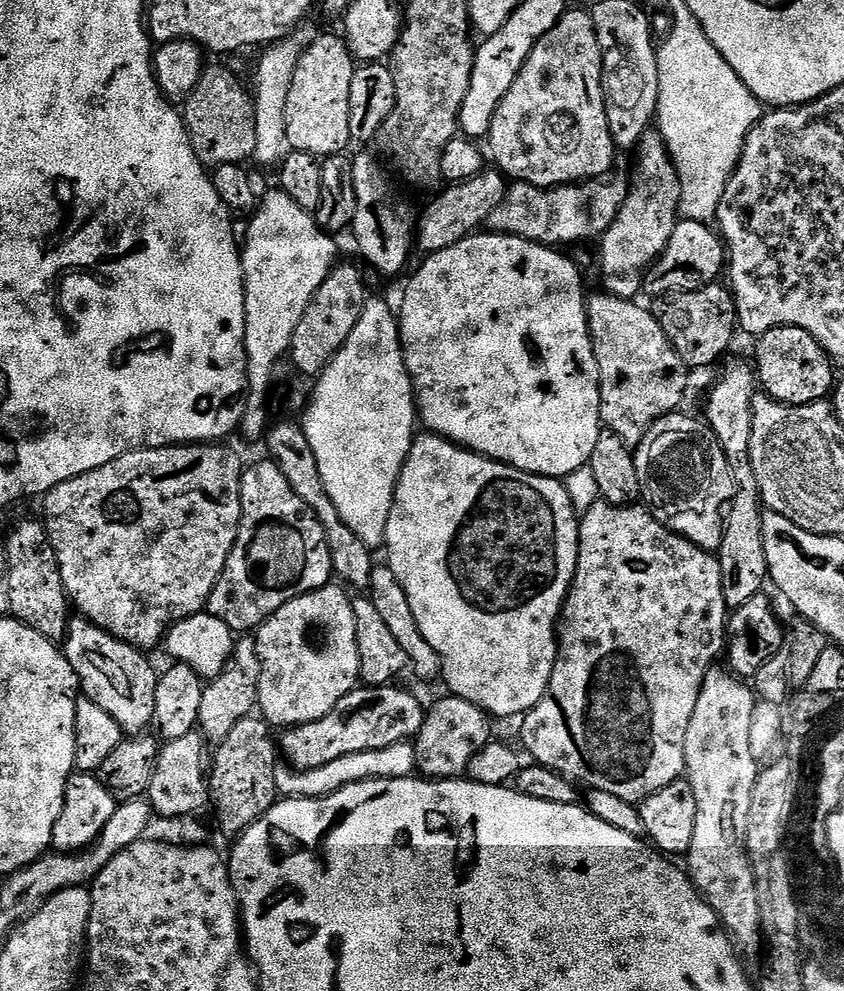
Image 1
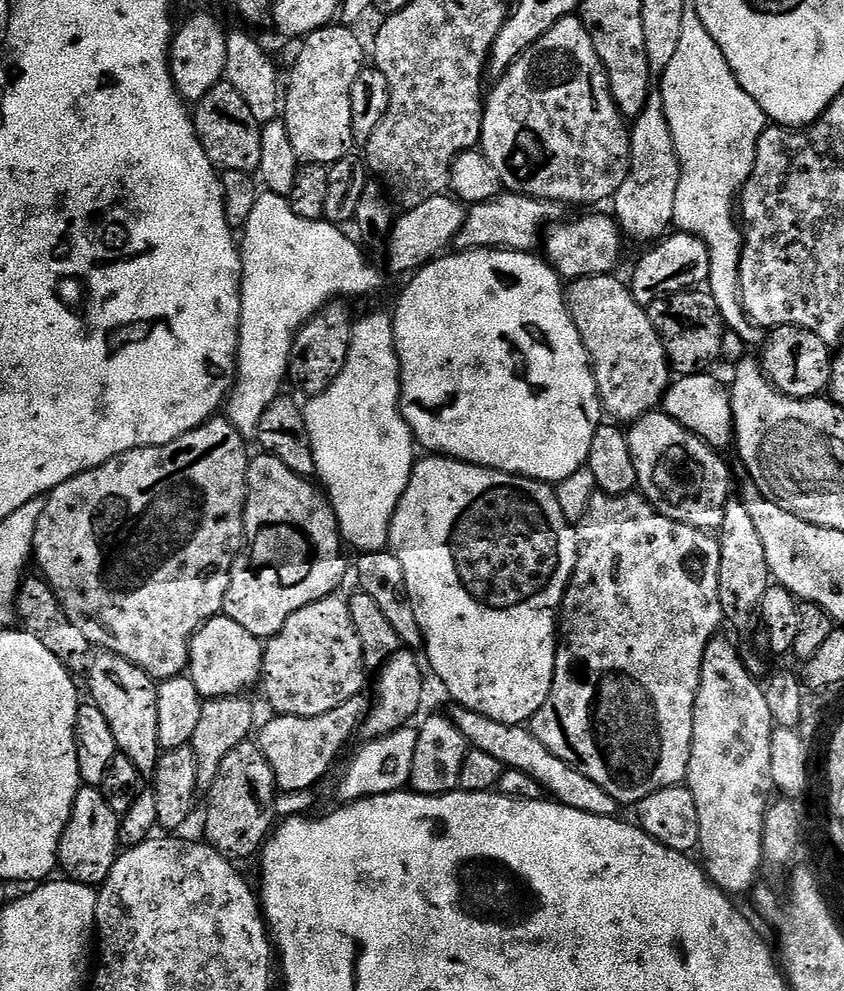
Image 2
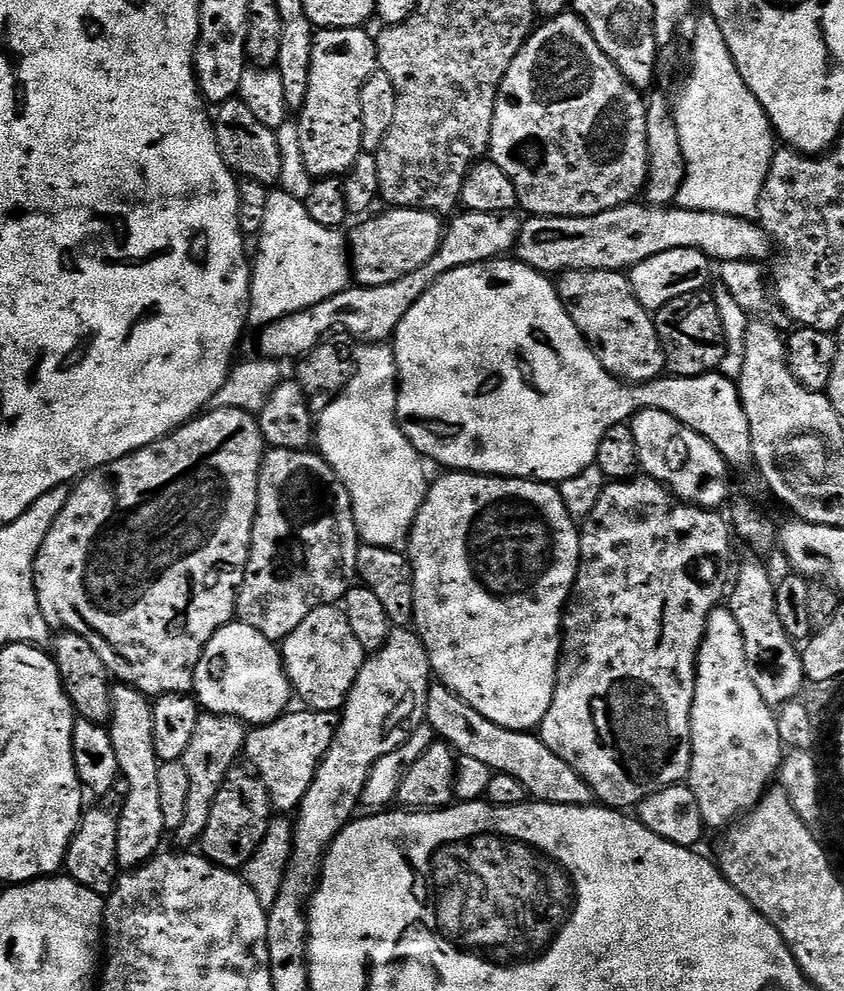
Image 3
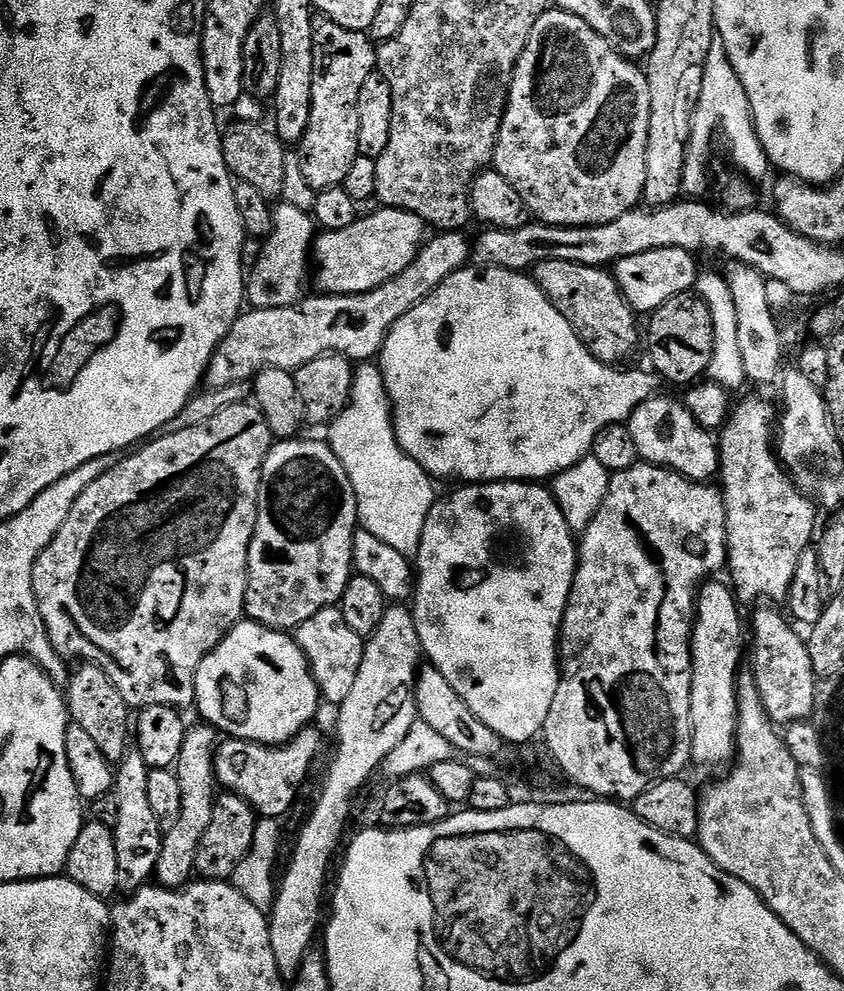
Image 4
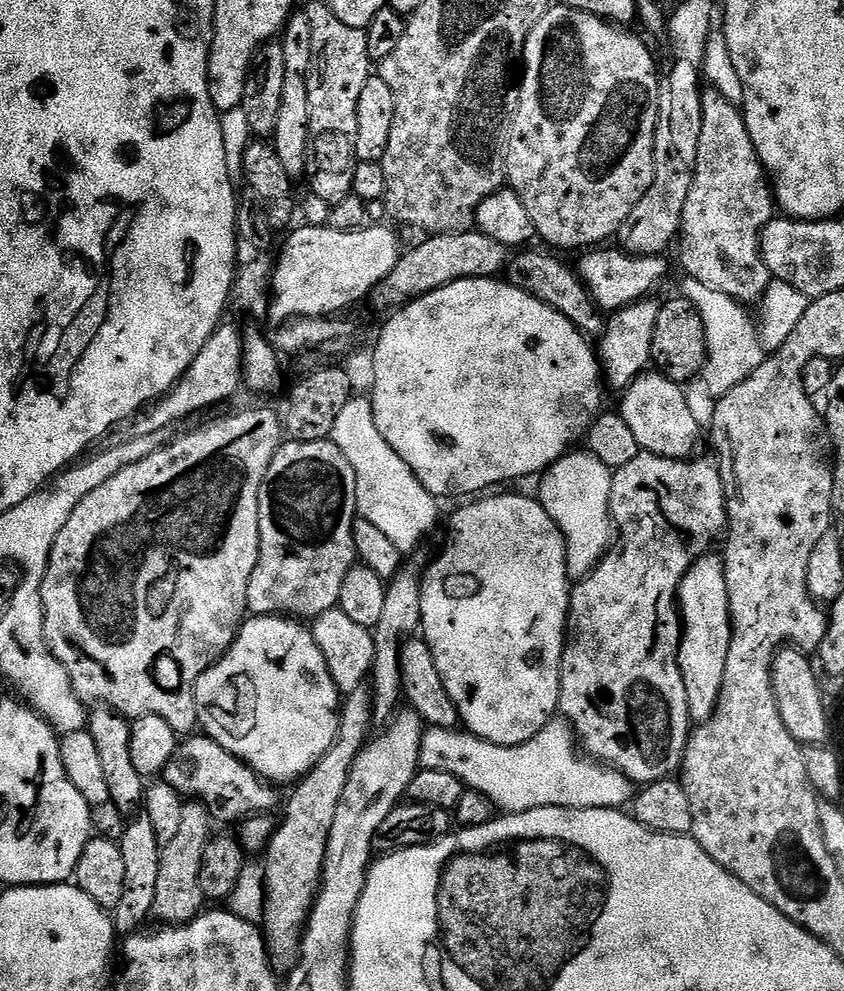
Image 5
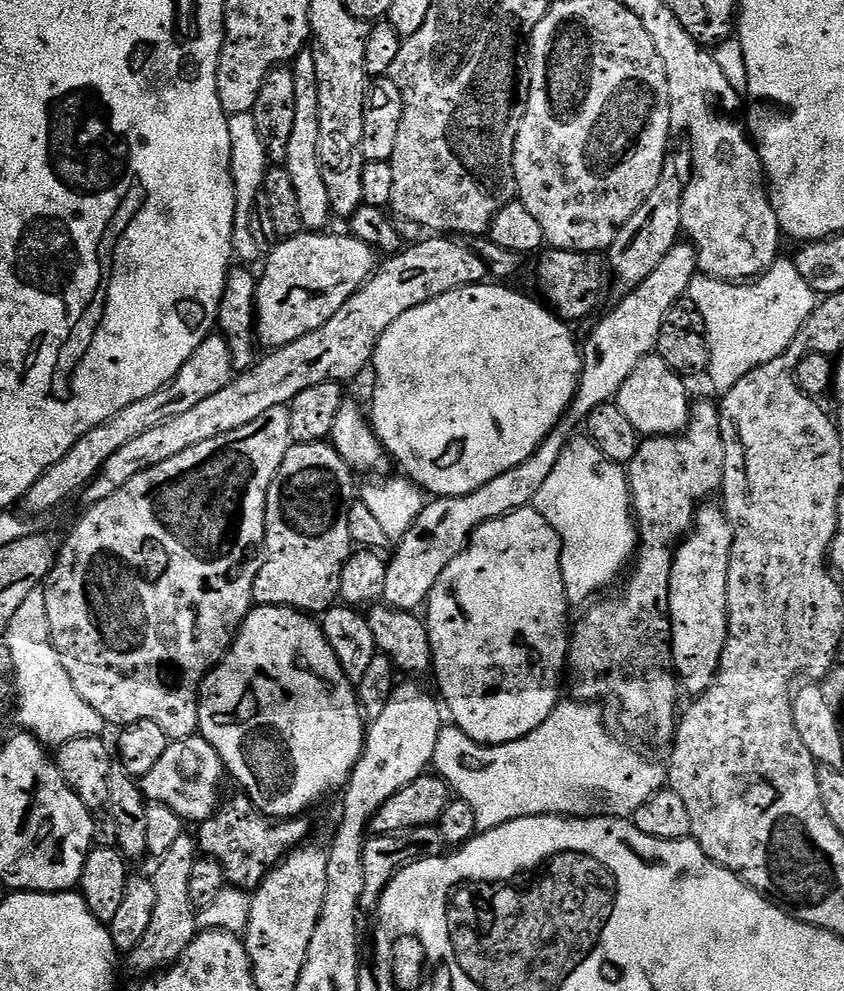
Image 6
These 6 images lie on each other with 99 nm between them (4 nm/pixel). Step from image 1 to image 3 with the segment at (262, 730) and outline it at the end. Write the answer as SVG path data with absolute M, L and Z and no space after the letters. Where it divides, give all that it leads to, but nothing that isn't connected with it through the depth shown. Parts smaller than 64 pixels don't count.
M237 766L228 771L227 777L214 798L214 810L210 810L210 822L198 841L199 851L219 868L243 869L254 850L266 838L268 823L274 818L272 799L259 776L247 767Z

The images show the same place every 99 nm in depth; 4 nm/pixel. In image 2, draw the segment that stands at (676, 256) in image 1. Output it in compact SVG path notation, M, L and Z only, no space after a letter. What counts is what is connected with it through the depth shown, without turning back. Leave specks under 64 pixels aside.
M677 231L676 236L668 234L663 237L640 261L632 272L630 287L632 296L645 306L652 304L663 296L672 296L675 292L686 292L707 285L710 274L710 254L708 247L697 236Z

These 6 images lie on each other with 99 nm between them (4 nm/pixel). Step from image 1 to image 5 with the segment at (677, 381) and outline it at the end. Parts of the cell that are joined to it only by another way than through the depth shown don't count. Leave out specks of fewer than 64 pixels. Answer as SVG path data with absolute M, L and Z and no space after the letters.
M532 250L521 251L509 261L506 269L507 283L522 289L534 298L538 298L538 302L558 310L558 314L565 316L574 327L589 337L599 337L604 331L606 320L595 301L592 300L591 294L588 293L588 287L580 279L577 271L554 257L557 255L546 253L552 255L548 256L540 252L528 251Z

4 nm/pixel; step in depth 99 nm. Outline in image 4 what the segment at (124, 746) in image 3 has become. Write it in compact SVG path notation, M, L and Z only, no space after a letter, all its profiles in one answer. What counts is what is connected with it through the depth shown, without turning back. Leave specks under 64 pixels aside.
M136 750L129 751L115 771L114 788L120 793L121 811L121 814L118 814L118 826L114 829L118 850L118 874L121 889L128 894L134 894L155 877L158 854L162 854L164 832L159 818L154 814L153 807L150 806L150 794L146 794L149 771L148 764Z

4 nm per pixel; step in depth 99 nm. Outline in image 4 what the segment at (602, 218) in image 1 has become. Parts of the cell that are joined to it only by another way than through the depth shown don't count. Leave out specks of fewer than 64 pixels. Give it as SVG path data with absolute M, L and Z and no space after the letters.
M464 230L440 232L421 247L416 260L402 274L372 292L353 296L305 295L295 304L277 308L252 308L237 315L226 338L220 341L206 366L209 389L251 381L264 368L281 368L295 373L297 368L314 362L314 358L338 352L353 362L372 362L384 351L384 343L394 325L414 306L418 306L446 278L469 267L474 244Z

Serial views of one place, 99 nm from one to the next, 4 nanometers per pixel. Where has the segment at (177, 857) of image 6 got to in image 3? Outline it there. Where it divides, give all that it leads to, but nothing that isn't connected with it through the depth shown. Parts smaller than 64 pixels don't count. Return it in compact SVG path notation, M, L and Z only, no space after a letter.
M201 711L198 726L194 726L194 734L186 746L182 761L190 787L186 797L186 818L182 818L182 826L174 829L174 836L180 843L177 845L195 845L206 830L206 822L210 822L210 810L214 810L214 798L218 798L218 790L222 790L228 771L237 767L241 759L245 735L244 721L233 716Z

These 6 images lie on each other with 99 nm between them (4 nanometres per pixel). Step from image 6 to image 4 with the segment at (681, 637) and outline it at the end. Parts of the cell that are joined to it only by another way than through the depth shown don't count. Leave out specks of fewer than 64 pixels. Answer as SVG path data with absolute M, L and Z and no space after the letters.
M708 582L701 587L696 598L696 625L692 627L692 693L690 694L690 722L692 723L692 759L693 765L700 768L720 768L723 764L731 765L736 755L736 718L738 709L736 707L736 689L738 687L738 673L741 671L740 655L746 652L746 624L740 621L741 605L736 599L735 591L727 583L716 584Z

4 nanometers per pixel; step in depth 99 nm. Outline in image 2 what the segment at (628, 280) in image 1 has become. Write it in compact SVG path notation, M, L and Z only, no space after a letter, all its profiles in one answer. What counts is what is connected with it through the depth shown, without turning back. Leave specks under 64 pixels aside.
M658 90L648 93L646 106L631 121L630 135L632 161L626 182L622 182L614 197L614 216L629 237L656 242L673 227L674 197L678 195L680 181L680 159L670 134L670 122L666 122L662 94Z

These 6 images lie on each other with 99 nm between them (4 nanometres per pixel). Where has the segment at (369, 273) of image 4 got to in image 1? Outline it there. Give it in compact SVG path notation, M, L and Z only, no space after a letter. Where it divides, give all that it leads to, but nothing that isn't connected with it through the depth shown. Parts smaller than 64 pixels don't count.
M485 170L472 180L456 182L446 188L419 217L418 248L419 251L421 248L421 253L431 254L438 250L446 250L446 246L454 246L454 242L465 240L473 235L479 229L476 228L479 224L487 225L494 206L502 202L506 191L506 180L499 171Z

